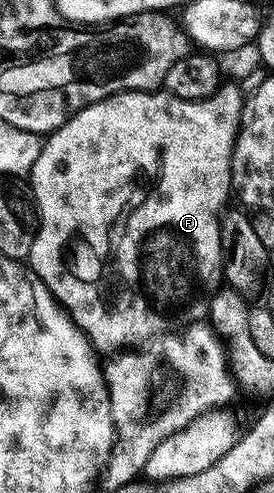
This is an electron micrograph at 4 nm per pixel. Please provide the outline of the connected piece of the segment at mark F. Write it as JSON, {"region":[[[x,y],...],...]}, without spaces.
{"region":[[[223,85],[211,99],[196,101],[181,99],[165,89],[122,91],[80,109],[63,127],[57,127],[45,136],[42,152],[28,176],[30,187],[34,190],[32,199],[36,204],[36,230],[28,266],[70,314],[70,320],[90,338],[95,351],[103,356],[110,357],[127,349],[141,348],[167,333],[177,332],[177,327],[189,328],[209,316],[210,300],[224,283],[220,229],[222,216],[228,207],[226,198],[232,195],[230,166],[238,126],[242,120],[243,102],[244,96],[238,85]]]}

